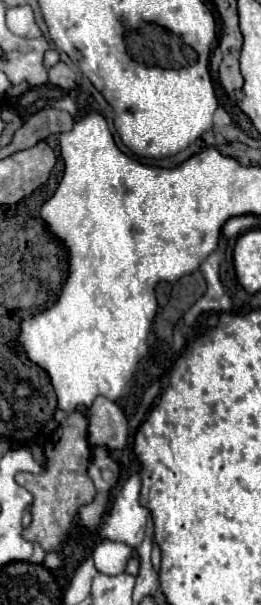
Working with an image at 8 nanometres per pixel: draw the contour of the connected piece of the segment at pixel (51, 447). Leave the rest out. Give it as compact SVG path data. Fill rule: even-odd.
M87 408L73 410L57 426L57 432L51 436L49 444L45 446L45 456L47 456L45 472L39 476L17 476L17 482L21 482L21 486L25 486L35 496L31 506L33 522L29 524L29 528L25 528L25 540L41 544L45 552L59 552L63 548L63 542L73 526L77 510L93 502L95 498L95 486L87 476L87 464L91 460L87 426L89 426Z

